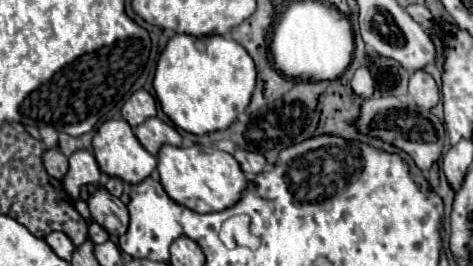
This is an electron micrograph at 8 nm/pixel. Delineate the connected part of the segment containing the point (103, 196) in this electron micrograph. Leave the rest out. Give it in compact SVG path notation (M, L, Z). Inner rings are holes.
M100 185L96 191L92 191L92 195L88 197L86 203L88 203L92 219L102 227L108 225L108 217L118 217L120 225L118 225L116 233L124 235L124 231L128 229L128 209L116 195L108 193L108 189L104 185Z

